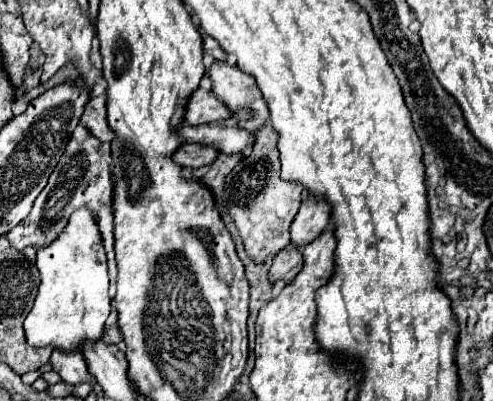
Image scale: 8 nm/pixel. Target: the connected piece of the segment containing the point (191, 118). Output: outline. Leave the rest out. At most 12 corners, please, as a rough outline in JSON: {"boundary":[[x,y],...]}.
{"boundary":[[198,88],[186,106],[186,126],[226,120],[232,112]]}

